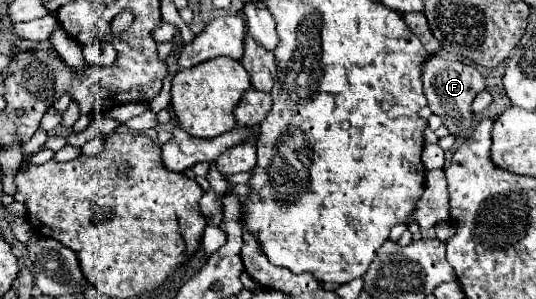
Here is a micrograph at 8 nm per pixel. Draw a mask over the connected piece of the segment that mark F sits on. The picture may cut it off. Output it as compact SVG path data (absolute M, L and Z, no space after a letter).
M431 55L423 65L423 91L429 101L429 109L441 117L443 125L451 135L467 133L471 129L471 101L479 91L485 89L485 79L477 67L463 65L457 61L447 61L437 55Z

